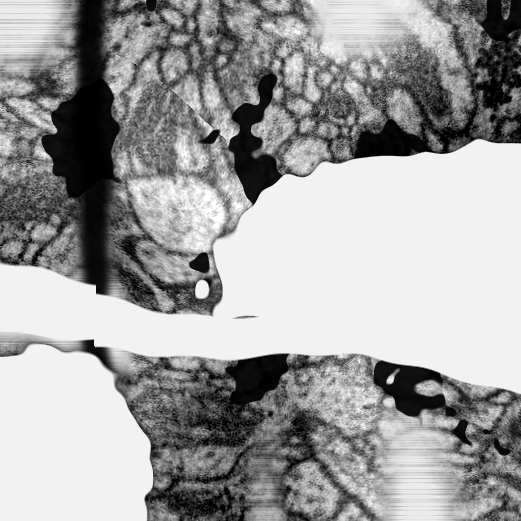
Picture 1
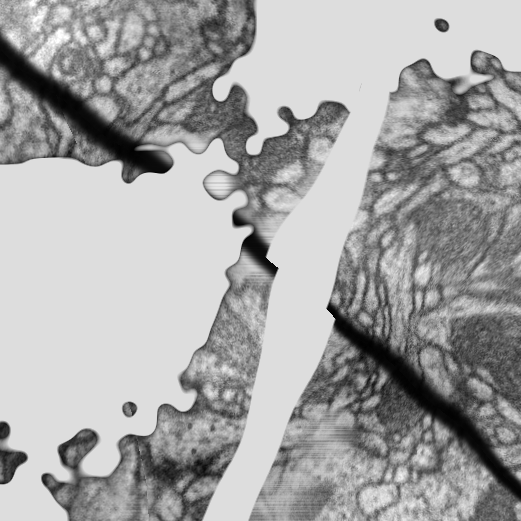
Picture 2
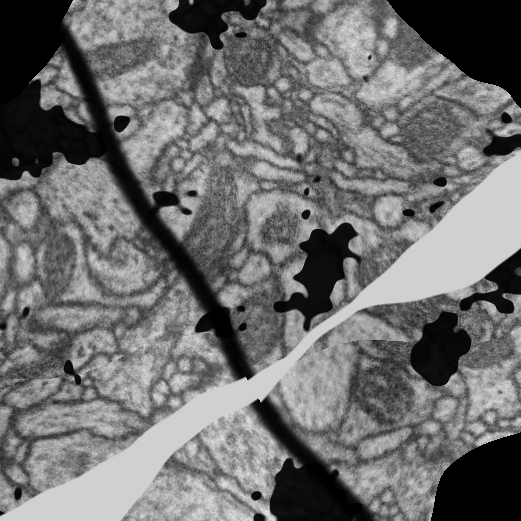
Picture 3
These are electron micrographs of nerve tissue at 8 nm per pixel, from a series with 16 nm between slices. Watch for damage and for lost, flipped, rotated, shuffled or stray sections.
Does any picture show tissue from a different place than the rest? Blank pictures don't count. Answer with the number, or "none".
none

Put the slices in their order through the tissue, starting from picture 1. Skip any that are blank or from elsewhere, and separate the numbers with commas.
1, 2, 3

